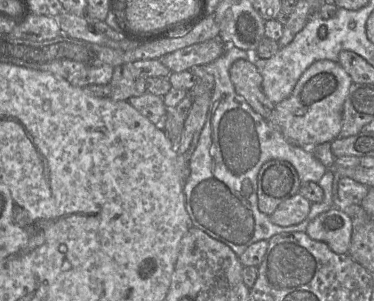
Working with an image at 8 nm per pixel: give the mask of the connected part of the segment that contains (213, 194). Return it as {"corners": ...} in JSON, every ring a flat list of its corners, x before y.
{"corners":[[226,46,225,52,211,63,204,65,204,70,214,77,214,89,211,94,205,124,199,136,197,146,189,161,189,175,184,185,185,205,191,219,191,227,197,227,210,237,229,246,239,257,251,244,266,240,273,235,284,232,305,232,309,220,290,226,279,226,271,222,269,216,258,208,257,177,262,165,269,160,285,160,292,164,298,173,301,183,318,183,328,170,312,153,289,142,281,131,256,113,245,99,238,95,230,80,229,69,238,59,246,59,256,65,256,52,247,52,235,46]]}

